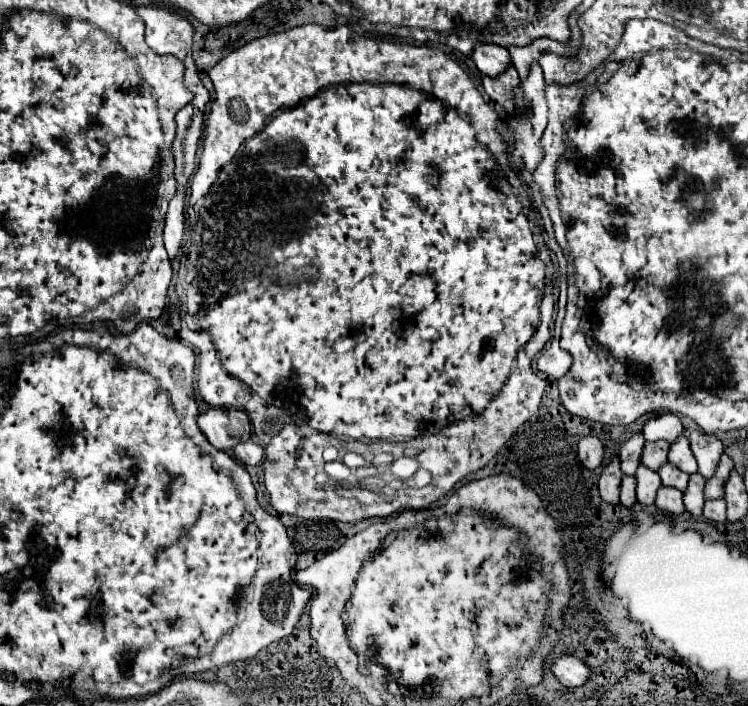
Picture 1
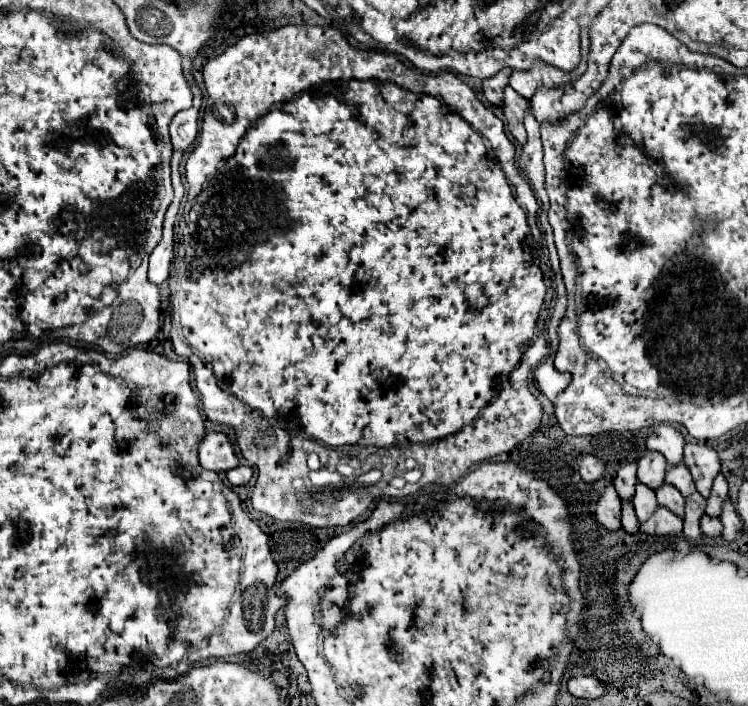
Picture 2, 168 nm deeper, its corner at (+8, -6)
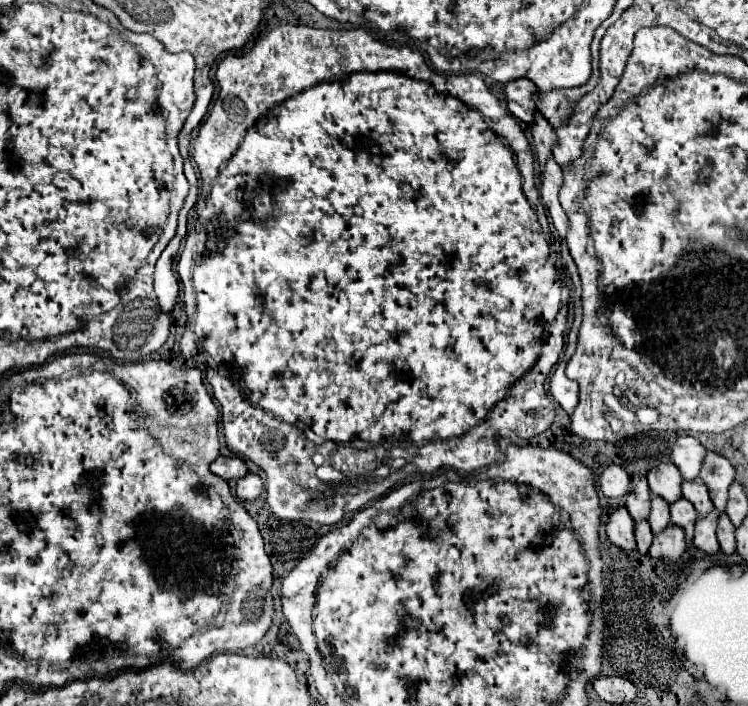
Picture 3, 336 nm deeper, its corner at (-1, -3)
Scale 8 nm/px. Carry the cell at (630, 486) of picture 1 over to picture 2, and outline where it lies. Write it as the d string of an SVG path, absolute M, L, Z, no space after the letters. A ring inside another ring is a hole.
M623 502L623 506L621 506L621 524L631 534L639 530L639 522L637 522L637 516L635 516L631 502Z

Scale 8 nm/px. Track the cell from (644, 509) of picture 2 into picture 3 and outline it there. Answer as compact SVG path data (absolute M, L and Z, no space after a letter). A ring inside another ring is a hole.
M652 497L652 511L648 523L654 533L660 533L660 529L666 529L670 525L670 505L662 501L662 497Z

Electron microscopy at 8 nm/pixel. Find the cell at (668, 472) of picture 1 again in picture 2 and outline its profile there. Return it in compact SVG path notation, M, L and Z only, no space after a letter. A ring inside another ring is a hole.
M663 484L661 488L657 488L657 502L665 508L669 508L671 512L675 512L677 516L683 516L683 508L685 508L685 498L681 496L681 492L677 492L677 488L673 488L671 484Z

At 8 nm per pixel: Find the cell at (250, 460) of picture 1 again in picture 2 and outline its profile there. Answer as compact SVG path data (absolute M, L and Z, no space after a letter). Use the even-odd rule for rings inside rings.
M237 466L237 468L231 468L227 472L227 480L233 484L233 486L241 486L241 484L247 484L253 476L253 468L251 466Z

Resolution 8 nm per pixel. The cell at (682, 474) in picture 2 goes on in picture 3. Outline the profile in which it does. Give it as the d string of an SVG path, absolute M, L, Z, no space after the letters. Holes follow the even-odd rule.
M684 481L684 483L682 483L682 493L684 493L684 497L696 507L696 511L698 511L700 517L704 517L706 513L710 513L712 501L710 501L710 497L708 497L706 485L702 485L702 483L698 483L698 481Z

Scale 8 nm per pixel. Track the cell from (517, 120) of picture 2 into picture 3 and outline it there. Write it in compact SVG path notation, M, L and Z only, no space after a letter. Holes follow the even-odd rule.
M536 113L530 133L532 133L532 139L534 139L532 143L534 143L534 151L538 155L538 161L540 161L540 165L544 165L548 161L548 157L552 155L554 131L552 131L550 123L540 113Z

